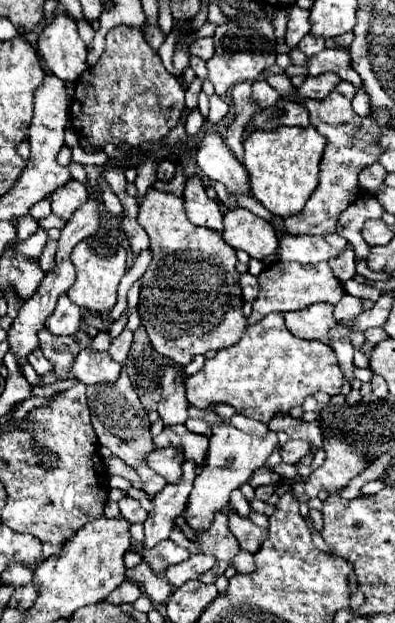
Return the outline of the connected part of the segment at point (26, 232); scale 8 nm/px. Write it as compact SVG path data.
M23 216L17 220L17 238L19 240L27 240L29 236L33 236L37 230L29 230L29 216Z

